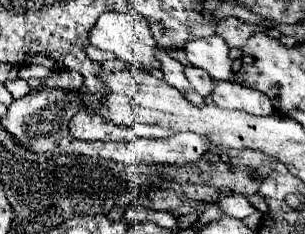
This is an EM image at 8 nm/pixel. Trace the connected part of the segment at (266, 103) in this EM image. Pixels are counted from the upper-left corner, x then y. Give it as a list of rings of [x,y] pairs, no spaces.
[[[220,80],[214,84],[216,84],[216,88],[212,92],[212,100],[218,108],[244,110],[254,116],[270,116],[274,112],[270,98],[258,90],[240,86],[232,80]]]

